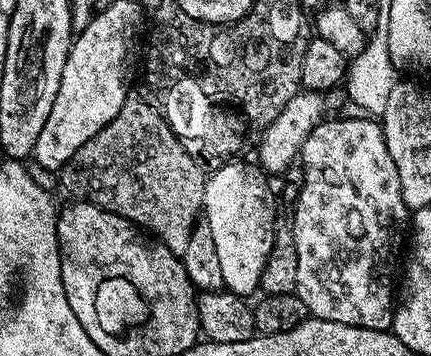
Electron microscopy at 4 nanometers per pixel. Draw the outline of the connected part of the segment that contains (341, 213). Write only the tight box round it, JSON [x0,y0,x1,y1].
[289,117,409,330]

